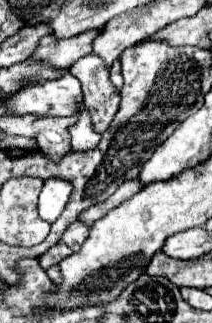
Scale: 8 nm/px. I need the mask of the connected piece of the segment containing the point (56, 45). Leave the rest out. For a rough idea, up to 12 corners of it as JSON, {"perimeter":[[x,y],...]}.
{"perimeter":[[100,32],[44,36],[30,56],[60,68],[90,54]]}

